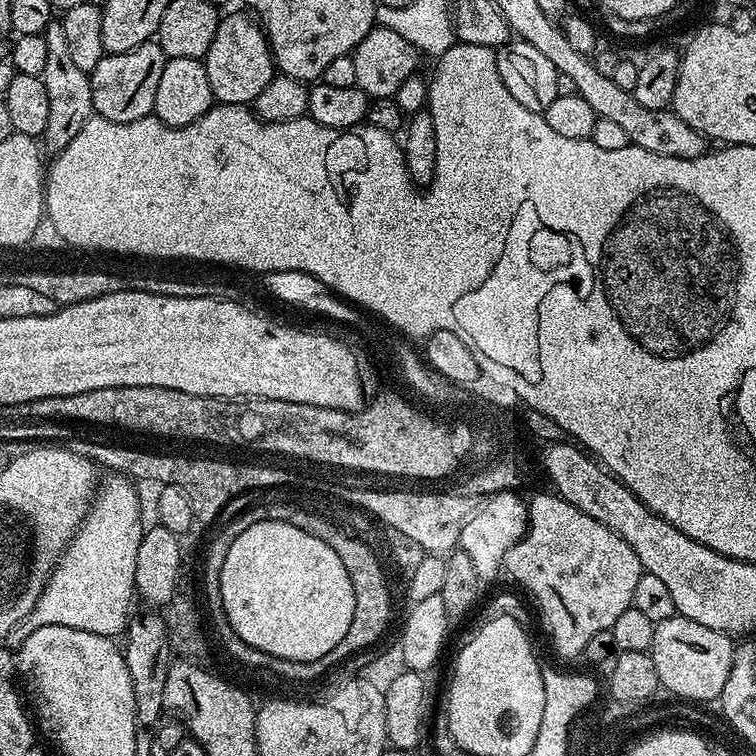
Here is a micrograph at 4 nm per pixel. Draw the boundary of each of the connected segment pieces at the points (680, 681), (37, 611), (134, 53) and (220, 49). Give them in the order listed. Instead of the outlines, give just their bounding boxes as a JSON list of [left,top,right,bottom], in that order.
[[650,614,734,701],[6,475,146,649],[90,42,164,122],[204,12,274,105]]

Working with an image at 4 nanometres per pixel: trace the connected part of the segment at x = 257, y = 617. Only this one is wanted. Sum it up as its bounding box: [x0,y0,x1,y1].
[220,518,354,662]

